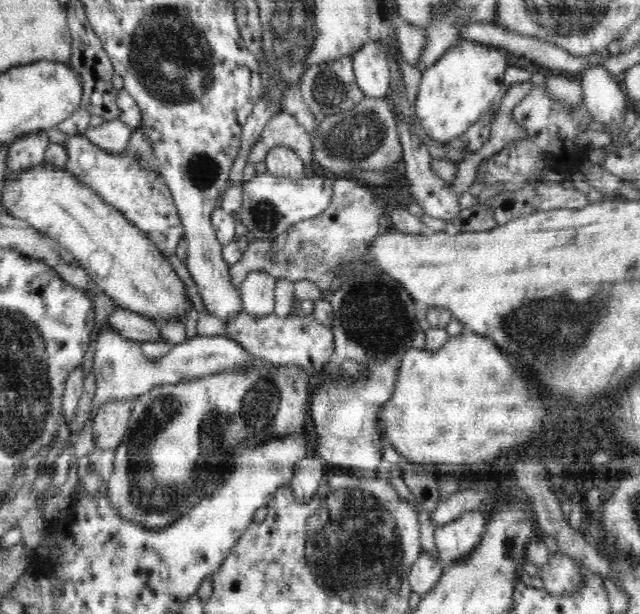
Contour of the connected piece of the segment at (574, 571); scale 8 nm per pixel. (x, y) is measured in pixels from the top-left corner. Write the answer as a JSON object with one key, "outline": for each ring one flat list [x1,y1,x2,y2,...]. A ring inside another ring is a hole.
{"outline":[[560,550,551,552,544,566,540,566,543,588,552,595,575,593,583,585,582,568]]}

